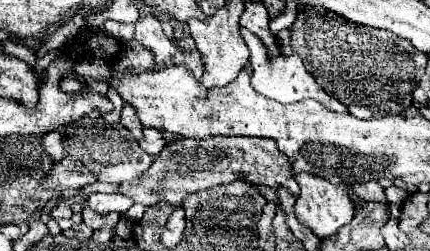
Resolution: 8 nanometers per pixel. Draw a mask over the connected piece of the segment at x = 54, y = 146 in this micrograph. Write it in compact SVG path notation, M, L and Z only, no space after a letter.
M55 130L55 132L51 132L51 134L45 134L41 140L43 140L45 150L51 154L51 158L53 158L55 162L59 162L59 160L67 154L67 152L63 150L63 132Z

